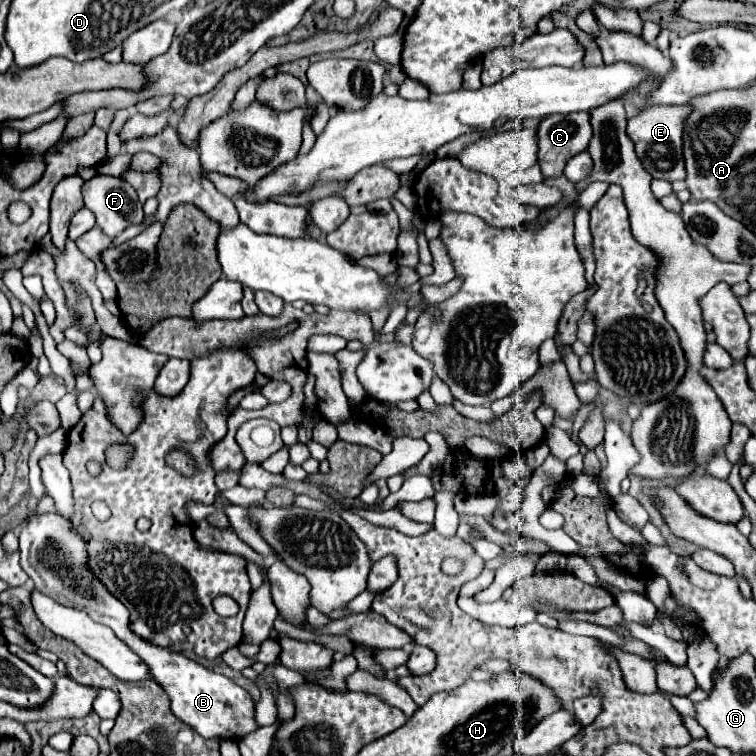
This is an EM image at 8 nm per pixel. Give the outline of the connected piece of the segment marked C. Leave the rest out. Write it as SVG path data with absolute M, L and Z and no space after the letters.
M575 112L569 116L553 114L539 122L539 166L545 178L557 178L563 176L565 164L569 158L573 158L579 152L585 152L591 140L591 124L589 124L589 112Z

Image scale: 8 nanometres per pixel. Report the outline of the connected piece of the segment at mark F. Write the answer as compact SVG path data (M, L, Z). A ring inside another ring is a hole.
M97 174L83 184L81 194L85 206L95 212L97 226L109 236L117 236L143 218L143 208L135 190L119 176Z

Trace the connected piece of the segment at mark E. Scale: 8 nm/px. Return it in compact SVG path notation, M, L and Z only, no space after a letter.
M653 104L647 110L641 110L637 116L629 118L627 134L635 142L635 152L643 162L643 168L653 176L667 182L685 180L685 164L683 164L683 128L685 118L693 108L689 104Z

